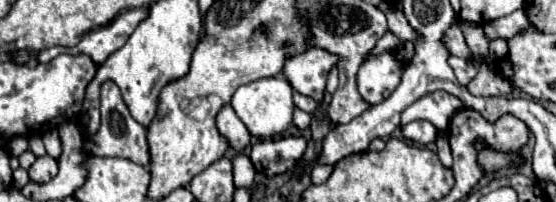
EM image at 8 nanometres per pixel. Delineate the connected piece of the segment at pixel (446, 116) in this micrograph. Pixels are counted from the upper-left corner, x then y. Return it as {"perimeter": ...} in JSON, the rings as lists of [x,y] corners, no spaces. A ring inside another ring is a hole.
{"perimeter":[[[437,90],[437,92],[431,92],[427,96],[419,98],[409,108],[405,108],[401,114],[401,124],[409,124],[413,120],[427,120],[441,134],[445,134],[449,128],[449,120],[461,108],[463,108],[463,102],[457,96],[443,92],[443,90]]]}

